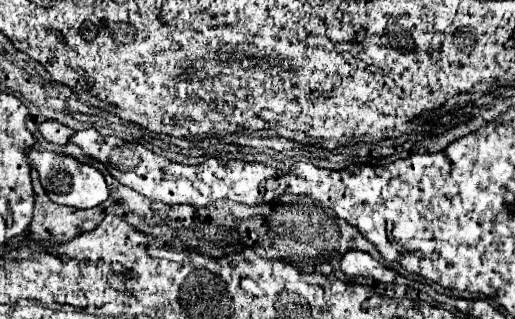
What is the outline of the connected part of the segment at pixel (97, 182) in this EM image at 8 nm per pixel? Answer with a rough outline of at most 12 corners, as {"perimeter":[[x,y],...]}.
{"perimeter":[[68,154],[28,158],[52,202],[94,208],[108,198],[96,166]]}

